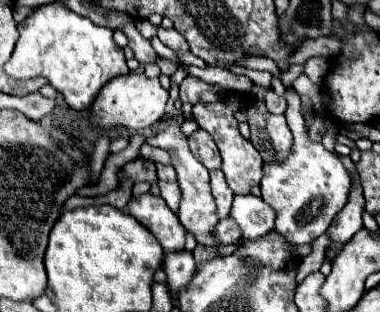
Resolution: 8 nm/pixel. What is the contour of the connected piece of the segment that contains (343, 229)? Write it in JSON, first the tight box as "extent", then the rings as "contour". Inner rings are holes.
{"extent":[326,182,364,246],"contour":[[[356,182],[352,186],[348,204],[334,218],[332,226],[326,230],[326,234],[330,238],[330,246],[334,246],[334,244],[346,244],[348,238],[352,238],[362,228],[362,210],[364,210],[362,186],[360,186],[360,182]]]}

